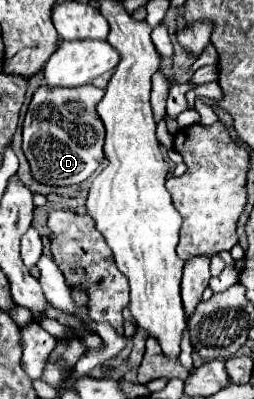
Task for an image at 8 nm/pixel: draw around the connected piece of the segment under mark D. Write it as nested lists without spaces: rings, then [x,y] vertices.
[[[43,85],[35,91],[23,123],[23,151],[25,151],[25,157],[29,159],[35,181],[43,185],[53,185],[53,187],[79,185],[97,171],[97,167],[103,161],[103,141],[105,141],[103,121],[95,111],[101,97],[103,97],[103,89],[93,85],[81,85],[73,89]]]

